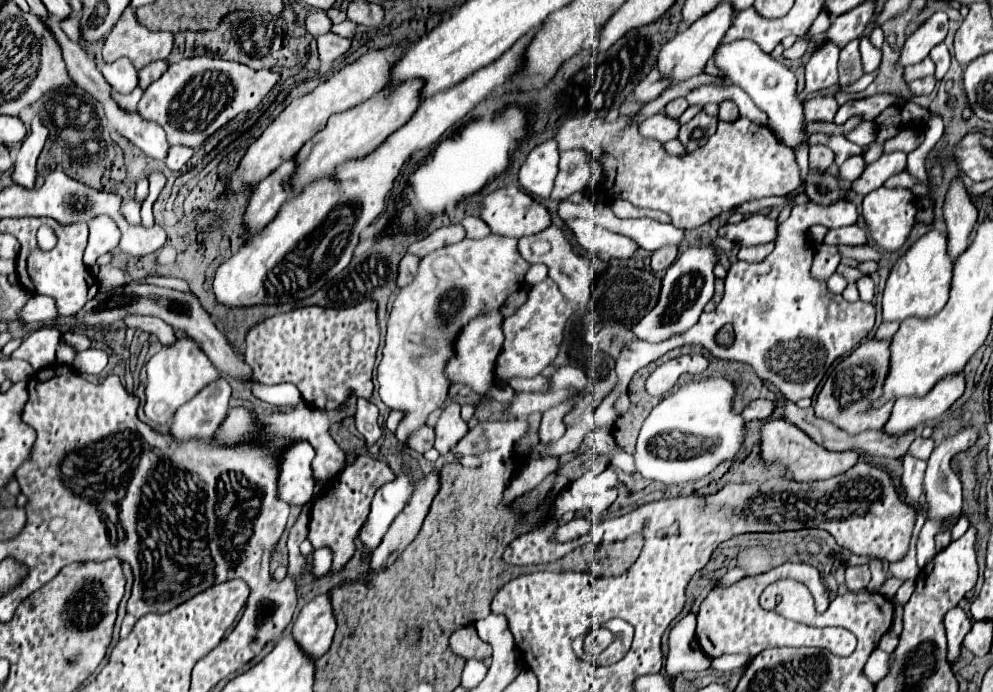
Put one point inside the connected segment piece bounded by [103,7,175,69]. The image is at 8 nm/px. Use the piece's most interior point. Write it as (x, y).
(128, 38)

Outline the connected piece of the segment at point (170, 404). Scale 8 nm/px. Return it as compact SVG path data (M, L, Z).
M189 337L179 339L173 347L163 347L157 355L153 355L147 361L145 367L147 367L145 415L161 427L165 427L173 419L175 411L183 403L191 401L191 397L199 393L199 389L207 387L207 383L213 383L215 379L221 377L219 371L215 371L215 365L209 361L209 357Z

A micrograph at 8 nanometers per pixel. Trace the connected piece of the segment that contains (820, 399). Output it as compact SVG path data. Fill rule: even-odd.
M869 339L861 345L857 345L851 351L851 355L841 359L829 373L829 377L815 401L815 415L837 425L839 429L847 431L849 435L857 435L865 429L881 429L889 419L893 401L887 401L881 409L875 409L875 411L869 409L869 403L875 397L881 397L881 387L883 387L887 369L889 369L889 341Z

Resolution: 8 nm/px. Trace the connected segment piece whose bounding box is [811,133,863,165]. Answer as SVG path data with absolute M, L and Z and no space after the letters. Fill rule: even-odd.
M817 133L817 135L811 135L811 145L815 145L815 143L823 143L829 149L833 149L835 165L841 165L847 157L851 157L855 153L859 153L859 155L863 153L863 149L859 145L851 143L843 135L821 135L821 133Z

